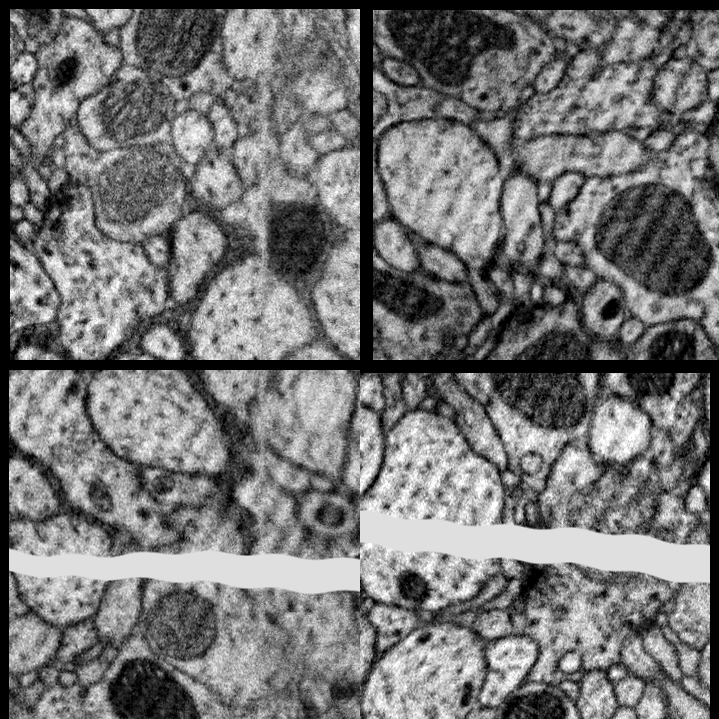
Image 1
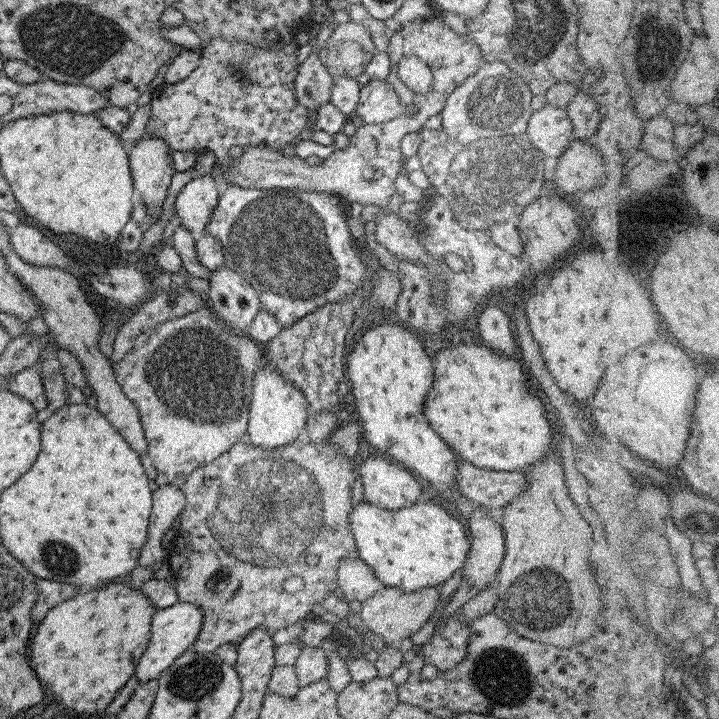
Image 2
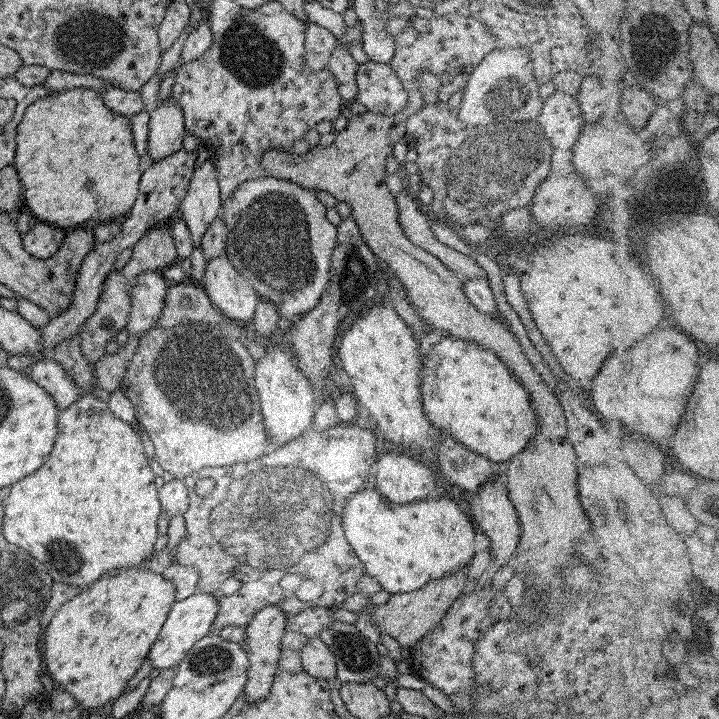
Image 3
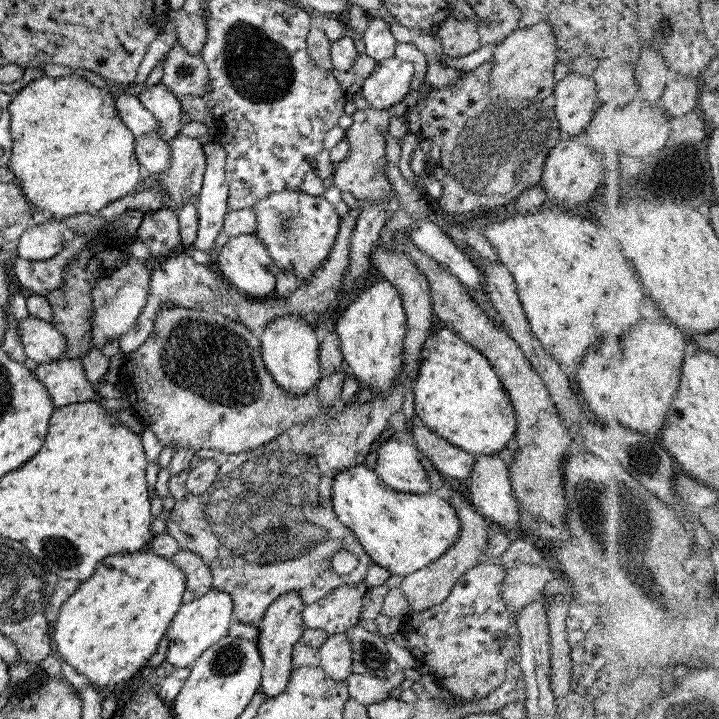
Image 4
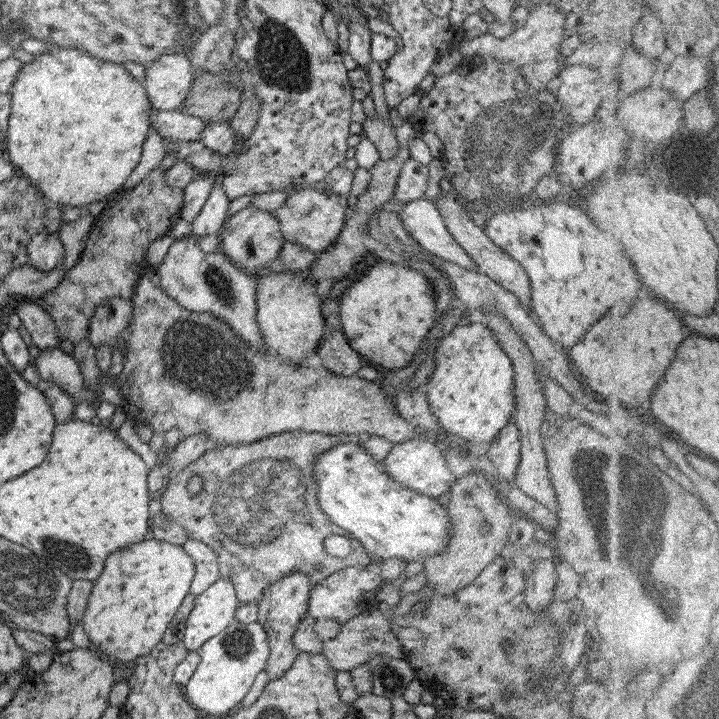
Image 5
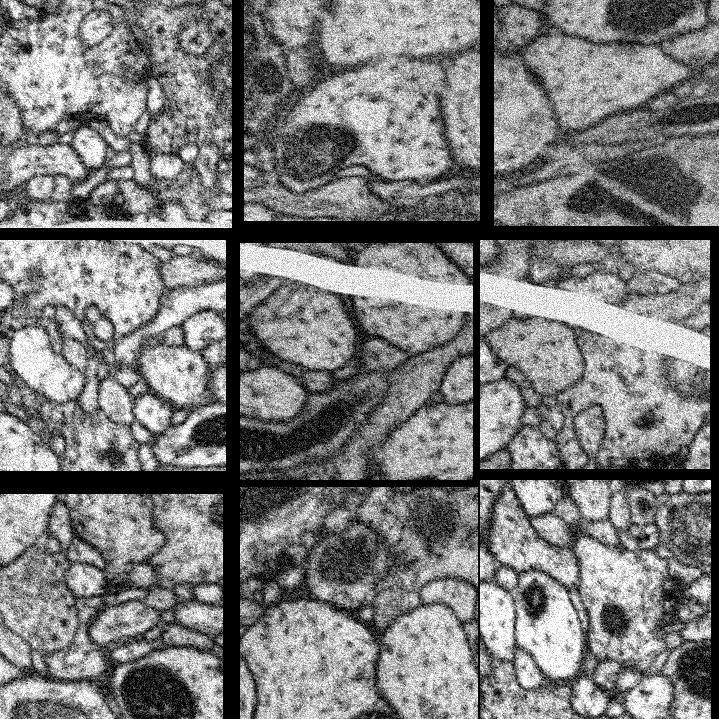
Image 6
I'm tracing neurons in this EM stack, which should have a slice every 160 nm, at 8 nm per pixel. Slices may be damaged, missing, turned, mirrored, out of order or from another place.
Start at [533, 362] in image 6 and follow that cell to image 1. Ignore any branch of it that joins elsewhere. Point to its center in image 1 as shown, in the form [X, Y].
[28, 643]

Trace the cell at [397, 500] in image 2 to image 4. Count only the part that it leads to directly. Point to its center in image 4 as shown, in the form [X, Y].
[396, 464]

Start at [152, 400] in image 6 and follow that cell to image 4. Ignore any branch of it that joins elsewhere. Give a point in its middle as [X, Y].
[211, 201]

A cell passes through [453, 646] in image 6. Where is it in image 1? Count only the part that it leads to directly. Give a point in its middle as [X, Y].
[418, 692]

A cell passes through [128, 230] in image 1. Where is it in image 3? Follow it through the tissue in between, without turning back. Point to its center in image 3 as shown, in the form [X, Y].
[478, 172]

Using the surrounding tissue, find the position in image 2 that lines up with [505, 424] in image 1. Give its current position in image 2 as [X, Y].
[154, 430]

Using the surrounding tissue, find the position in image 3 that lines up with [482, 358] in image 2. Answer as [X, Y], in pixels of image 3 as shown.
[485, 354]

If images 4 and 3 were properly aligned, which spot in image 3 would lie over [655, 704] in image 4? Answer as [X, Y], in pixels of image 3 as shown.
[658, 689]

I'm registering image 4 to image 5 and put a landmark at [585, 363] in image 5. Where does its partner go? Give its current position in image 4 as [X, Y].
[577, 370]

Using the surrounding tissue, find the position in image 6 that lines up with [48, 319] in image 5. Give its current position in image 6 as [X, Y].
[127, 615]

